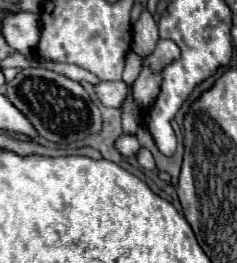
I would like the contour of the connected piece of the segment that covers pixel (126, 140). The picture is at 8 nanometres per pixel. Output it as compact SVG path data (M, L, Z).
M121 135L117 141L115 141L115 149L123 155L123 157L135 157L137 153L139 153L139 149L141 149L141 145L139 145L139 141L137 141L137 137L135 135Z

